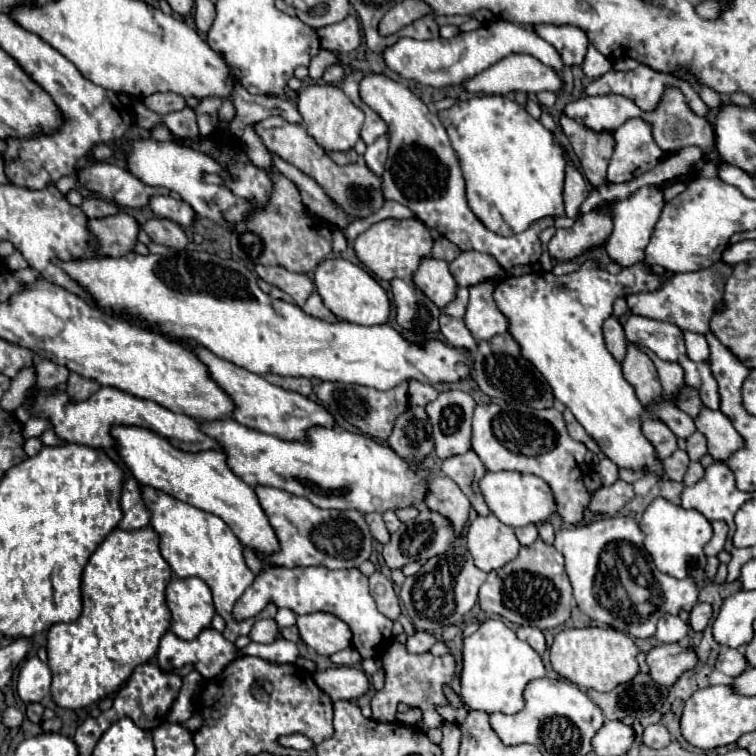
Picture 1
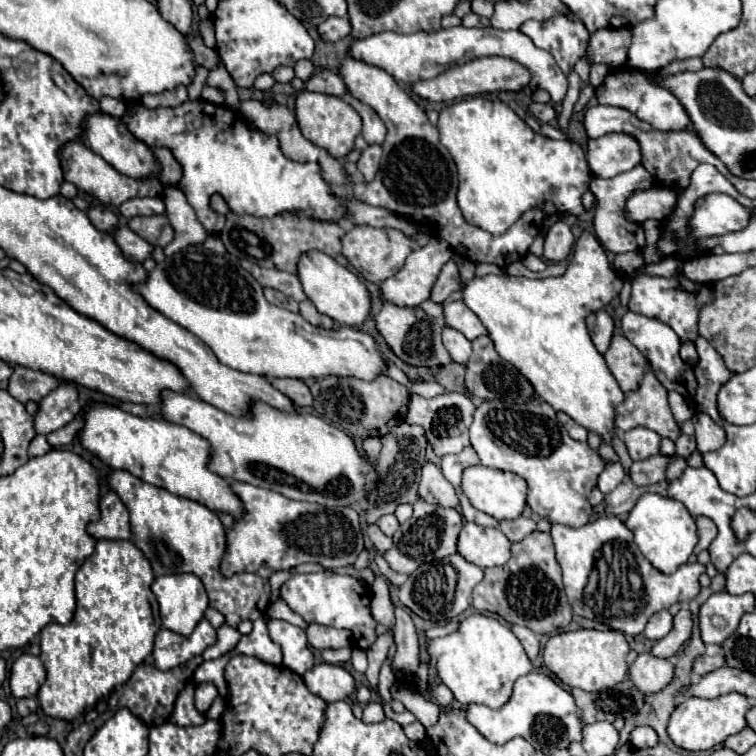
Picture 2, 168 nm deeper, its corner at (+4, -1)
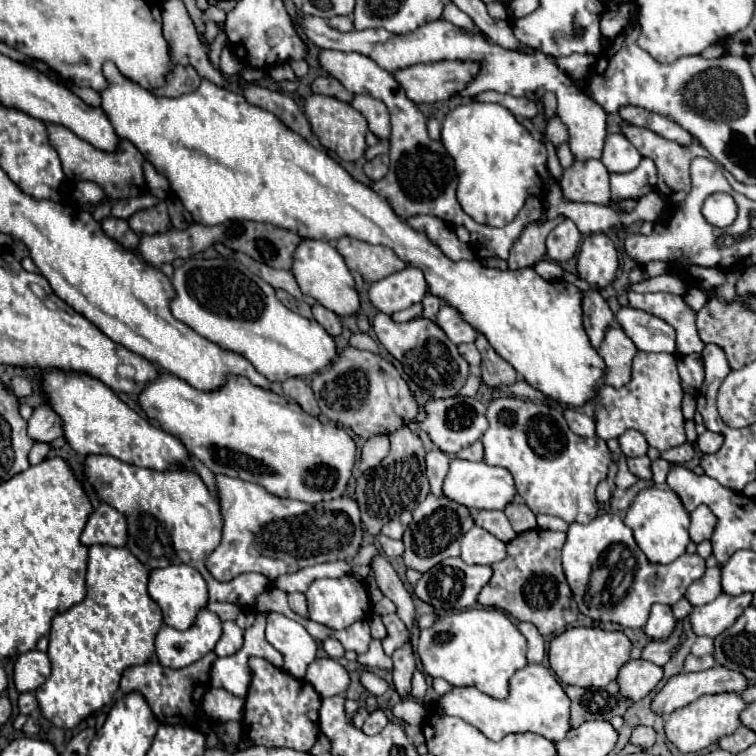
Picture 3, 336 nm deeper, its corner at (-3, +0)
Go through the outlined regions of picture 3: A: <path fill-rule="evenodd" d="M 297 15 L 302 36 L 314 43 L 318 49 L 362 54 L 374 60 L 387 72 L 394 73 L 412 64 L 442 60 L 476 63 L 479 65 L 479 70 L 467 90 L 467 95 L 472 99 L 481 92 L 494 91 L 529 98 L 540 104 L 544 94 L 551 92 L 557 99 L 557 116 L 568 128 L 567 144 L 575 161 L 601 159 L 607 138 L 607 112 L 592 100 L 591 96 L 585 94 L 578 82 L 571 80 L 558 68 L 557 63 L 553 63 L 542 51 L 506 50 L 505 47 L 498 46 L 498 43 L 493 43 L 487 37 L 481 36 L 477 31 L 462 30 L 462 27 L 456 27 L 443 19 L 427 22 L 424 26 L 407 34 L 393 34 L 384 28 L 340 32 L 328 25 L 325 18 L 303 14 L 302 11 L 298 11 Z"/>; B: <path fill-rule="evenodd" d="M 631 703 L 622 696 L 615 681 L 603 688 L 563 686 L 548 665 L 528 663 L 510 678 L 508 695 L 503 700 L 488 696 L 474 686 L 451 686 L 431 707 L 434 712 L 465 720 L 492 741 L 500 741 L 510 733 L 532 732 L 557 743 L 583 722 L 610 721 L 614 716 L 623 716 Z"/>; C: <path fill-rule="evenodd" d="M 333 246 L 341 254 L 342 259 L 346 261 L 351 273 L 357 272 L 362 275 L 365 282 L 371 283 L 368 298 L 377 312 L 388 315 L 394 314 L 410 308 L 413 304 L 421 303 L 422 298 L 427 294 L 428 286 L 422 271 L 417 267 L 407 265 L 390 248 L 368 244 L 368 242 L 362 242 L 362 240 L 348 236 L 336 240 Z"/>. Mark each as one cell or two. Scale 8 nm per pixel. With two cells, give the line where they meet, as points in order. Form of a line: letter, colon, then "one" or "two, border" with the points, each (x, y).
A: one
B: two, border (564, 686), (562, 689), (570, 702), (568, 722), (571, 727)
C: two, border (406, 264), (402, 269), (371, 283)

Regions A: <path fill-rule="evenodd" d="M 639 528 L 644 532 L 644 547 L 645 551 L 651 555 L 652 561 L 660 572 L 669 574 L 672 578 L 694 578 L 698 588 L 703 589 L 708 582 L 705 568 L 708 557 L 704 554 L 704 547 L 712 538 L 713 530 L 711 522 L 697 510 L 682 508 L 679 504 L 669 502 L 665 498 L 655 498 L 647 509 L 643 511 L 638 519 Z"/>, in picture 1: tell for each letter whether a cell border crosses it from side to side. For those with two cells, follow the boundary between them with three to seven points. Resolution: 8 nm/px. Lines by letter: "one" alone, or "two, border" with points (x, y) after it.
A: one

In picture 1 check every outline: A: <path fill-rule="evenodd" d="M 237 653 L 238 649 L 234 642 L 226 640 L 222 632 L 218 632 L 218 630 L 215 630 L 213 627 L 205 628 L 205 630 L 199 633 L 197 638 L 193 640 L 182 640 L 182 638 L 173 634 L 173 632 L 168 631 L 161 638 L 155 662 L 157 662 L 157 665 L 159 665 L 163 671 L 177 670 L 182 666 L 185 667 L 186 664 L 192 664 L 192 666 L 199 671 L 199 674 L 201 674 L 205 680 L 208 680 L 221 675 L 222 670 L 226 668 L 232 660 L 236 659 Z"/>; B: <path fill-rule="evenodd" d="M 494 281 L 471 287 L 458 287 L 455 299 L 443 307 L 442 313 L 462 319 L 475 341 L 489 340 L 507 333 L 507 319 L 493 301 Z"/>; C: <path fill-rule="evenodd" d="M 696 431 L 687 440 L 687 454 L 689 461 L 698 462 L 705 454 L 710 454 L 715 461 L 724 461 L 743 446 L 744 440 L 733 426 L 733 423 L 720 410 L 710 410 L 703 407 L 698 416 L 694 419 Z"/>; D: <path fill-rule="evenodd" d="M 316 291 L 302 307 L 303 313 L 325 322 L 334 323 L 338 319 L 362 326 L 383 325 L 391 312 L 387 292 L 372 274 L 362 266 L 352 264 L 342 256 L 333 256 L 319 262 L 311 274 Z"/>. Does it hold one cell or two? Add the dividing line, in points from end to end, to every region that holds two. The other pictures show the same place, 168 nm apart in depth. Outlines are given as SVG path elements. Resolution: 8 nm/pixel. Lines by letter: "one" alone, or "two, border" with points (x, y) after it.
A: one
B: two, border (468, 287), (468, 298), (462, 318)
C: two, border (696, 431), (706, 439), (708, 453)
D: two, border (317, 291), (322, 303), (337, 319)

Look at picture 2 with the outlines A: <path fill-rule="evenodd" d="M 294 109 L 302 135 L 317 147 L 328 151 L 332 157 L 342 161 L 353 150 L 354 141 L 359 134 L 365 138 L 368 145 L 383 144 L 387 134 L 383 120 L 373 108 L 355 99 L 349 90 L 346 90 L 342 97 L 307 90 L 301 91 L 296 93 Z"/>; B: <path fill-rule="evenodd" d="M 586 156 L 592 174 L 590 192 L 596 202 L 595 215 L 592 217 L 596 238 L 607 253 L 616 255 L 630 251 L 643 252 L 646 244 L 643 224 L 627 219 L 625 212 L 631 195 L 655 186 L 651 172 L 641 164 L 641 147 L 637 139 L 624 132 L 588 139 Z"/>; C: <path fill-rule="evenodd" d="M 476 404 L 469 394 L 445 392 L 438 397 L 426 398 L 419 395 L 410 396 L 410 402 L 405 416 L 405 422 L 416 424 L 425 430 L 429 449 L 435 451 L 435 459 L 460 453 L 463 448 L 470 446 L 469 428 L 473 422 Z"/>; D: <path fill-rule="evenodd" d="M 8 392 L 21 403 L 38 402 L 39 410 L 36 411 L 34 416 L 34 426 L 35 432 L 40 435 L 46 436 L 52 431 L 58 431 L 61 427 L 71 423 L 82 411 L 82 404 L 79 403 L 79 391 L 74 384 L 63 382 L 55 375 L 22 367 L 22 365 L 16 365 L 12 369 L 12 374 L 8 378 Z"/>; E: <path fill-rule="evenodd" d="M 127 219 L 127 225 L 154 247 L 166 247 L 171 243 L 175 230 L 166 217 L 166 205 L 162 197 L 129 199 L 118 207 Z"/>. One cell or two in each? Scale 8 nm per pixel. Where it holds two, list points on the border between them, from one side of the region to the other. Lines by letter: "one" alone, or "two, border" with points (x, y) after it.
A: two, border (342, 97), (360, 117), (360, 133)
B: two, border (640, 164), (608, 178), (592, 176)
C: one
D: two, border (63, 382), (50, 391), (37, 401)
E: two, border (165, 215), (136, 215), (127, 220)

